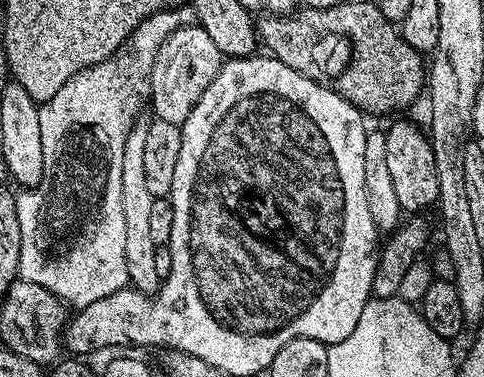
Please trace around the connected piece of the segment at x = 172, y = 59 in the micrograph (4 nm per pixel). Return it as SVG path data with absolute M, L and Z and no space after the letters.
M182 24L168 35L156 51L148 71L150 106L154 109L154 112L152 112L153 117L168 120L168 124L176 124L177 126L181 126L185 122L186 113L198 102L202 93L206 91L206 85L218 73L218 67L224 61L222 51L216 48L216 44L212 44L212 36L208 36L208 32L200 24L193 25Z

